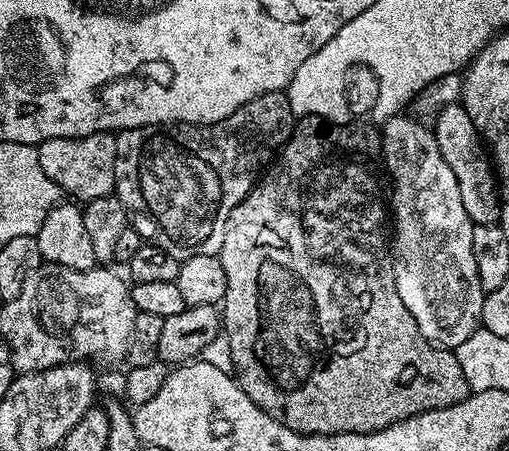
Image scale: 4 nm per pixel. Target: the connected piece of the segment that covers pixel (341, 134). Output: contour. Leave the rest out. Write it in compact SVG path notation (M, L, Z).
M316 115L302 116L296 122L294 132L290 139L283 144L278 152L277 158L267 167L265 174L251 188L251 192L241 201L232 213L229 214L229 221L225 225L225 241L221 245L218 253L221 265L225 265L225 297L221 304L221 331L229 337L229 353L233 353L233 365L235 366L233 375L237 380L239 387L249 397L249 401L253 401L265 413L269 413L269 417L273 417L279 423L283 423L289 429L300 431L302 435L370 435L372 431L380 431L386 427L392 427L395 423L404 423L409 417L420 415L426 411L436 411L438 407L452 407L458 403L462 403L469 394L469 381L463 372L463 364L457 361L454 350L438 346L430 343L421 333L421 329L417 329L417 321L413 321L413 313L409 313L409 309L405 309L405 301L401 301L401 293L397 293L397 281L393 277L393 265L391 264L391 256L389 254L389 243L379 232L379 226L383 222L388 222L389 211L385 206L385 199L379 196L379 179L375 176L375 167L371 164L370 155L375 157L382 156L383 153L383 137L380 128L374 122L358 123L352 121L350 123L331 123L327 119L322 119Z

